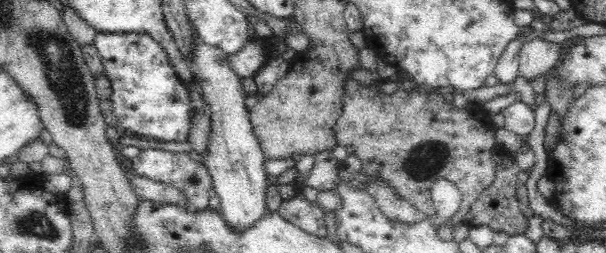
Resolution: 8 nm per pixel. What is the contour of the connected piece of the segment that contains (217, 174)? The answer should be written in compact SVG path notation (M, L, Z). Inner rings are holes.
M197 39L198 46L192 53L194 80L199 81L202 95L207 101L206 111L211 114L210 143L208 155L204 156L205 168L210 170L212 191L220 198L220 215L226 226L234 232L250 229L266 215L265 191L268 174L258 138L250 125L246 94L240 86L240 78L230 70L228 54L206 46Z

